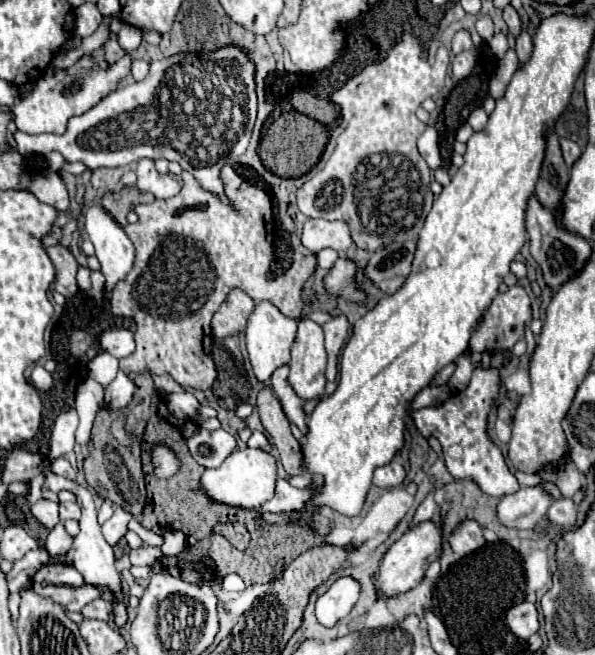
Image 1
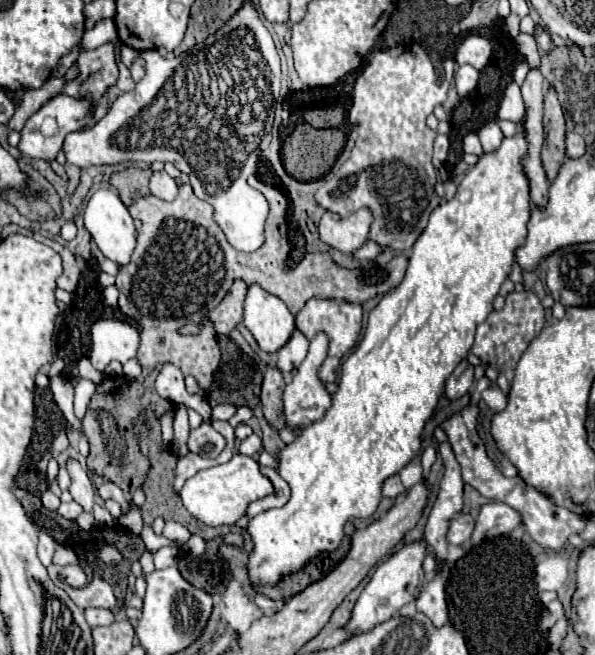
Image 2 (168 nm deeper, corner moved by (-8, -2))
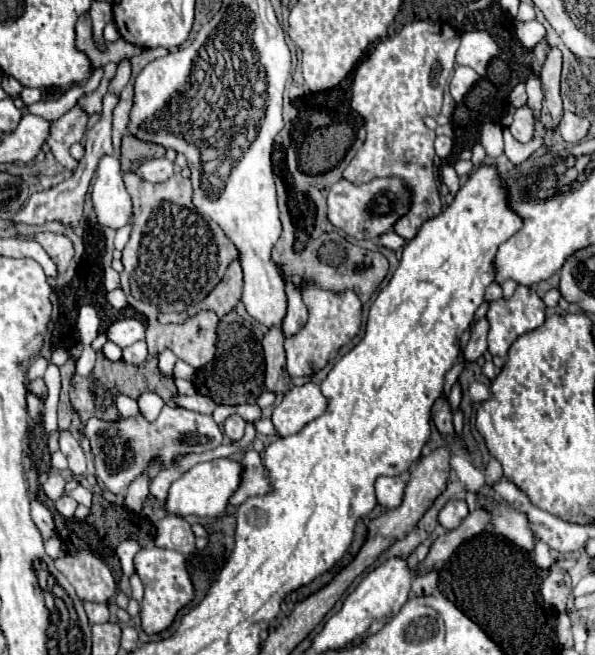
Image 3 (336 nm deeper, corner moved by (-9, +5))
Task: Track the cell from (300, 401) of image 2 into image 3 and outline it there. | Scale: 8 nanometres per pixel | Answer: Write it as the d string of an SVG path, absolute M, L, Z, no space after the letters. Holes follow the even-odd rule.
M305 383L301 387L291 387L273 409L271 421L275 425L275 435L289 437L299 433L309 421L317 419L325 411L325 405L327 401L317 385Z

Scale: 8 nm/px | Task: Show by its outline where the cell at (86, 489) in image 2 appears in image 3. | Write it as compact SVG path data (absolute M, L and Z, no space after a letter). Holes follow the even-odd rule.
M59 429L59 449L69 459L69 469L73 473L85 473L85 453L79 445L79 441L71 435L71 431Z

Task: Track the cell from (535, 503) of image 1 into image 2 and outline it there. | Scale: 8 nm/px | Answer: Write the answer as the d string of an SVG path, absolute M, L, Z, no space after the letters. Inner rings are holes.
M488 502L480 508L478 520L476 520L476 528L472 534L470 544L466 544L466 548L470 548L472 544L478 544L484 538L492 538L492 536L504 536L514 528L522 526L522 516L520 512L516 512L514 508L510 508L508 504L500 504L500 502Z

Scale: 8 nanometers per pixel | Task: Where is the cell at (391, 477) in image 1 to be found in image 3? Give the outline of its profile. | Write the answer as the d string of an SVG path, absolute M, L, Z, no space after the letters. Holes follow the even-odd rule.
M379 477L375 483L377 503L387 509L399 507L403 501L403 489L405 483L401 481L401 477Z

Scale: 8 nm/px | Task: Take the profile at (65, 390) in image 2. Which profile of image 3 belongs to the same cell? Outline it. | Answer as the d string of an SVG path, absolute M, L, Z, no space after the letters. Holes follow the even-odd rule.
M165 405L155 421L147 421L141 413L135 417L117 421L89 419L85 435L91 441L95 455L95 477L115 495L125 493L133 479L137 479L145 469L149 469L151 459L157 459L161 465L173 463L177 457L187 453L205 453L221 445L223 435L211 415L201 415L183 407Z

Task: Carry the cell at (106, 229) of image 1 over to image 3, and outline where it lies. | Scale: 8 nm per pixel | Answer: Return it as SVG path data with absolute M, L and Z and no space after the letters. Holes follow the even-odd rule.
M103 155L93 185L93 205L97 221L103 227L121 229L131 219L131 197L123 185L123 173L117 155Z

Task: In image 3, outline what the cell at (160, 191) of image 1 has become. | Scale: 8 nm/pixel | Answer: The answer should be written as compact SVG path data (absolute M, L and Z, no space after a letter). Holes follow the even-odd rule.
M165 157L147 159L137 167L137 175L143 177L145 181L161 183L161 181L167 181L173 175L173 163L169 159L165 159Z

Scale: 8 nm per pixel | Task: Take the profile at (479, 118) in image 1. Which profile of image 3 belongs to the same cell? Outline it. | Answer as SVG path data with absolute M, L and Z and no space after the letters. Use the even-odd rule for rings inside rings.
M485 123L481 129L481 145L485 147L489 157L499 157L503 153L503 135L501 135L501 125L495 123Z

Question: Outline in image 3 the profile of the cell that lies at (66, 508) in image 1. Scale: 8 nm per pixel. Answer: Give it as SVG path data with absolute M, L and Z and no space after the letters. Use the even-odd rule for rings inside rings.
M61 497L61 499L57 499L55 501L55 509L63 515L63 517L73 517L73 513L75 513L75 509L77 509L77 501L75 499L71 499L71 497Z

